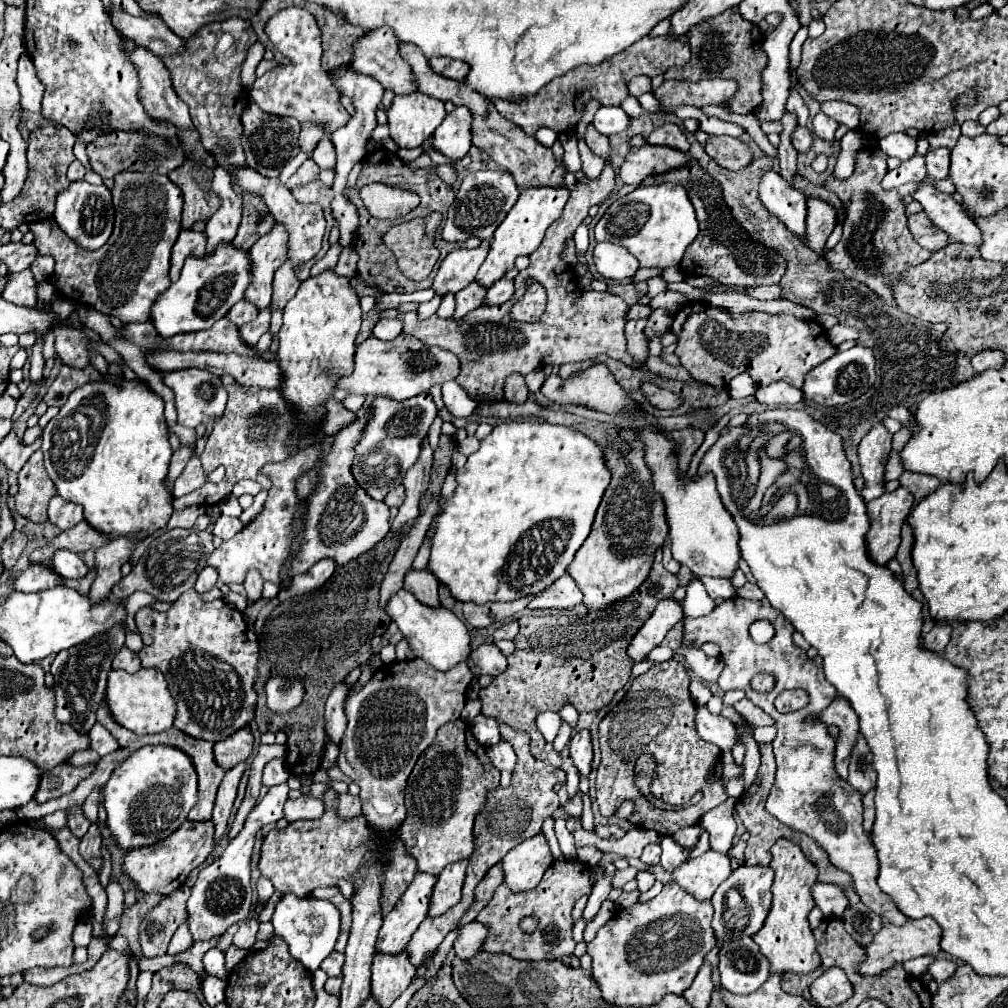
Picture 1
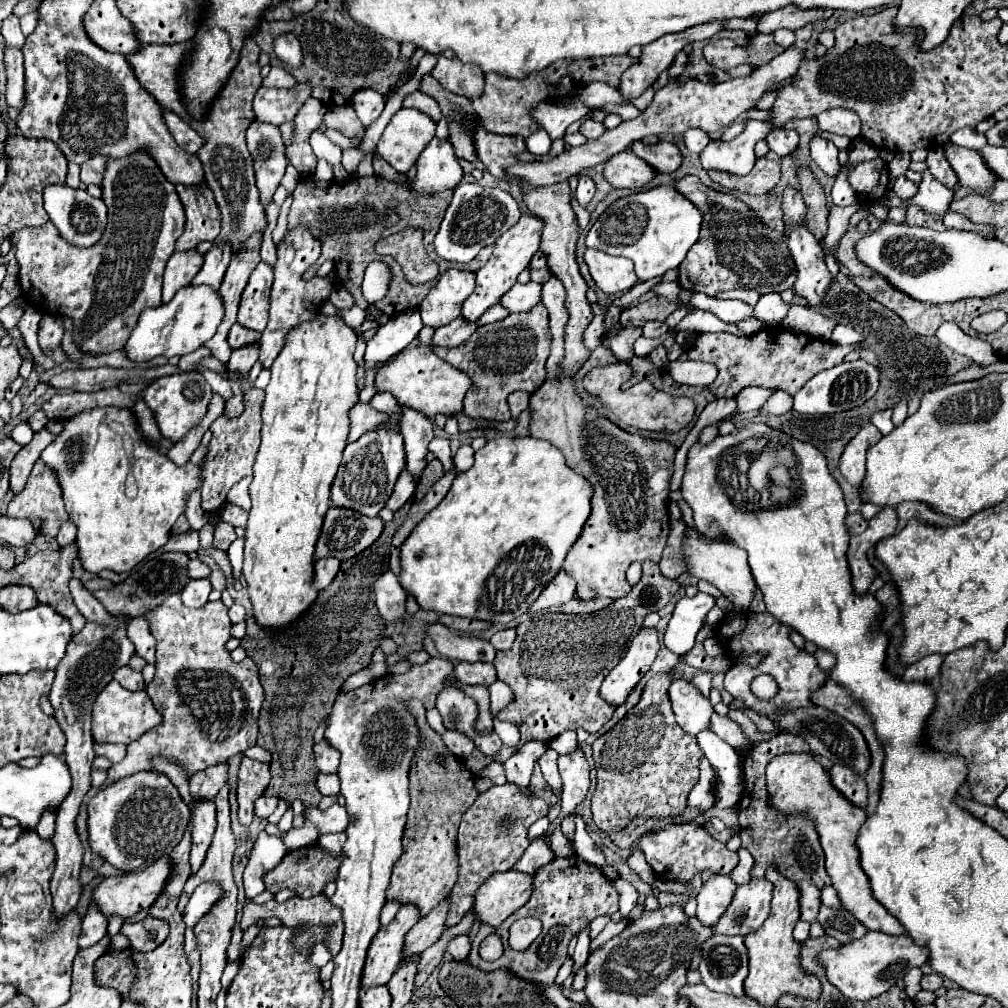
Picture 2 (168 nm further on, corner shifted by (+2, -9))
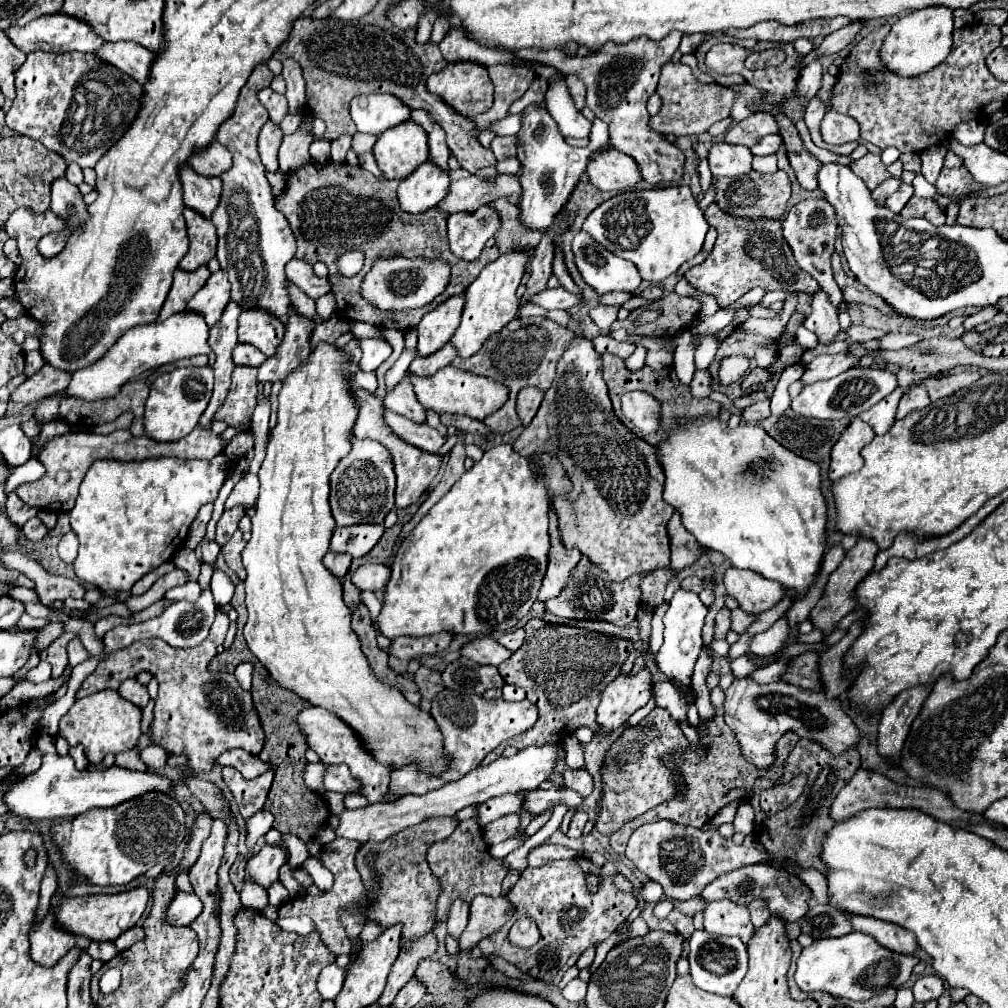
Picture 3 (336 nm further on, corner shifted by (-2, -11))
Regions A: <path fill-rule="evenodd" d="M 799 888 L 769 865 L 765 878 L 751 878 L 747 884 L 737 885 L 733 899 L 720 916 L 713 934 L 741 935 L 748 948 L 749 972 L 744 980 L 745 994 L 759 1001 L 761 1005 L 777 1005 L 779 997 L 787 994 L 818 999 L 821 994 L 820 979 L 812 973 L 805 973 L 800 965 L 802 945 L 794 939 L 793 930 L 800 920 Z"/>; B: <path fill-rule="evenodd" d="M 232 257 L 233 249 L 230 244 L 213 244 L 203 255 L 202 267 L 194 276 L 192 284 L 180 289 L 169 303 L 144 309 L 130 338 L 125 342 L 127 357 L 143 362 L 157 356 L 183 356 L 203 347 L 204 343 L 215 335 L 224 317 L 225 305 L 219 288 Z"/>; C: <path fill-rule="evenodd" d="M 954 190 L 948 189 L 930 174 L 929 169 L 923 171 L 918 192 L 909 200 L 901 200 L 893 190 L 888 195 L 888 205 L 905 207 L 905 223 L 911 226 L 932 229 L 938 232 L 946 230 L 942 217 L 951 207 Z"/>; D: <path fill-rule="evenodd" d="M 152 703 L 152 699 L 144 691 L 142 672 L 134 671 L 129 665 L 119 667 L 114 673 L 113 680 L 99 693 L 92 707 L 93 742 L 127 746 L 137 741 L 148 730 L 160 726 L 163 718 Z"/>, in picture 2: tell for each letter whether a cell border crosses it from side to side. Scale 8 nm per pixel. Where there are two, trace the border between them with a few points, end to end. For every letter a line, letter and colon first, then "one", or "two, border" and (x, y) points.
A: two, border (765, 878), (772, 883), (769, 912), (763, 923), (744, 937)
B: two, border (192, 284), (207, 284), (218, 290)
C: two, border (906, 208), (909, 205), (914, 205), (929, 214), (938, 215), (941, 218)
D: two, border (113, 680), (116, 680), (128, 690), (143, 689)

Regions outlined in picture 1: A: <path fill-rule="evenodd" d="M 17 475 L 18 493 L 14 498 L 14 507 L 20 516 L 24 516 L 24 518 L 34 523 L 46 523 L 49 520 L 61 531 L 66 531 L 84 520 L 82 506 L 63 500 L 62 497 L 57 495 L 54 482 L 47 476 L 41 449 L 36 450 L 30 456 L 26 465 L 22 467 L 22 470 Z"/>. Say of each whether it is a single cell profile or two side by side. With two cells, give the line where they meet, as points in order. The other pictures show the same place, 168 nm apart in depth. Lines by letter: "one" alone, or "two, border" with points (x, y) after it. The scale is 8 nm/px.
A: two, border (56, 495), (48, 502), (46, 513), (49, 519)

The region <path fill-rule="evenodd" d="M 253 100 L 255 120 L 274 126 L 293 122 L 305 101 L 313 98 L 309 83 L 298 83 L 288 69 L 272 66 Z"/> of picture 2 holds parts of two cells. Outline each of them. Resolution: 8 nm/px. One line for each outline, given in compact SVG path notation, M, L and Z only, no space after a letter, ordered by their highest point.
M272 66L270 74L263 78L261 86L267 88L290 88L297 85L297 81L288 69L281 66Z
M298 83L290 88L259 87L253 100L255 120L274 126L293 122L305 101L313 98L309 83Z

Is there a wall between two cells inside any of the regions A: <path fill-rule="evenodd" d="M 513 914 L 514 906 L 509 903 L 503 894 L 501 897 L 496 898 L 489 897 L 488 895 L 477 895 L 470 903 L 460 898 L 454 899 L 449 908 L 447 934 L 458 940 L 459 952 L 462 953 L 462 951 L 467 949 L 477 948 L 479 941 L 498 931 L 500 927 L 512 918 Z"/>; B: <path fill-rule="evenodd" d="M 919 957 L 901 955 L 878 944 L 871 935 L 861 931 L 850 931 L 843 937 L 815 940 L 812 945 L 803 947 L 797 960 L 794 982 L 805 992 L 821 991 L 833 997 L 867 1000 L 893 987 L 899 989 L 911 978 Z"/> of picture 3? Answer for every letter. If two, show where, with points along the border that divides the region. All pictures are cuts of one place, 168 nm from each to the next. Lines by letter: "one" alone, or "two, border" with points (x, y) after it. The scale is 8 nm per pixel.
A: two, border (469, 903), (467, 924), (461, 931), (458, 939)
B: one

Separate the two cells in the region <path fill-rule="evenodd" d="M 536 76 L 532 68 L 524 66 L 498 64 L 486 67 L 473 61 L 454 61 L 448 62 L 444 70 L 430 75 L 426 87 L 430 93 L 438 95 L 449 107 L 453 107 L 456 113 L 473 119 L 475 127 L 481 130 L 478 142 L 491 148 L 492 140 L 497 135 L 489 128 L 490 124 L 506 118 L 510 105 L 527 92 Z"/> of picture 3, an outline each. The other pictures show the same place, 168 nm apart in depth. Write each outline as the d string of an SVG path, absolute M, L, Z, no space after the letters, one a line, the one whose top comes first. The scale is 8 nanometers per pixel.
M473 61L448 62L444 70L433 73L427 79L426 87L430 93L438 95L456 113L473 119L476 115L489 111L494 104L494 87L487 67Z
M512 64L492 65L487 67L487 71L494 87L494 104L489 111L476 115L474 123L481 130L477 137L480 145L491 148L492 140L497 135L489 128L490 124L506 118L510 105L527 92L537 75L532 68Z

